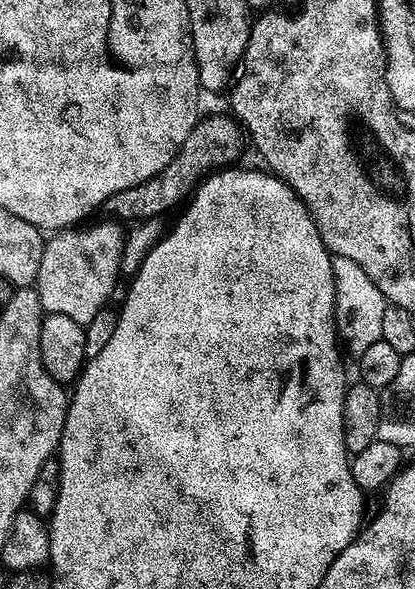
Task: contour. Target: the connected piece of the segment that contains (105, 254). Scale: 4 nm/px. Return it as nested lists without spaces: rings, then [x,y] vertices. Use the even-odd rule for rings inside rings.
[[[104,222],[108,223],[100,223],[86,231],[65,229],[45,242],[34,290],[47,314],[70,317],[70,321],[87,325],[94,321],[98,312],[105,310],[107,303],[104,302],[112,299],[124,254],[125,232],[119,222]]]

